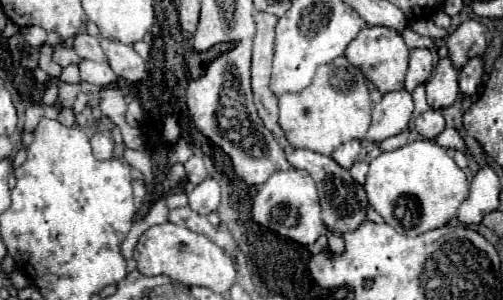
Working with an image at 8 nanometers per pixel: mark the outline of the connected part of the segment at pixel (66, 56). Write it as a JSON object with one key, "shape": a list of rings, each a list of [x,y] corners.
{"shape":[[[59,48],[53,52],[53,60],[59,64],[59,66],[69,66],[69,64],[79,64],[81,58],[71,50],[71,48]]]}

